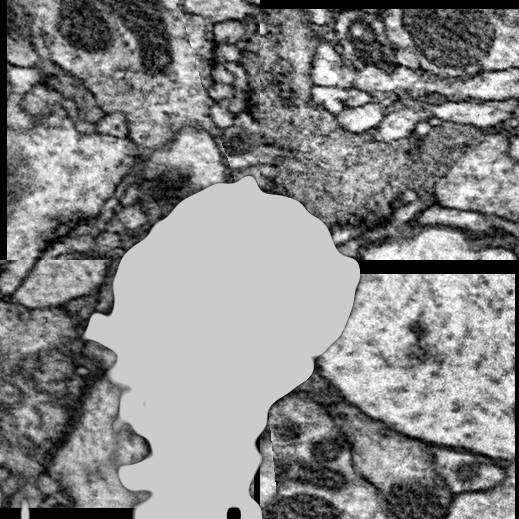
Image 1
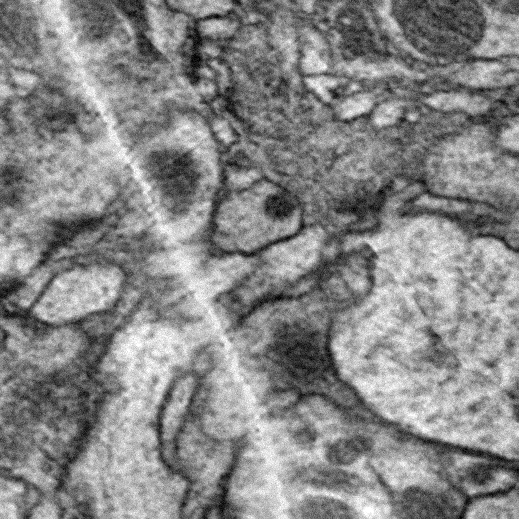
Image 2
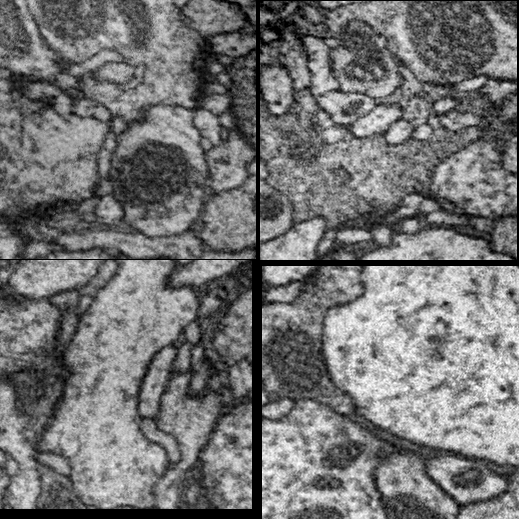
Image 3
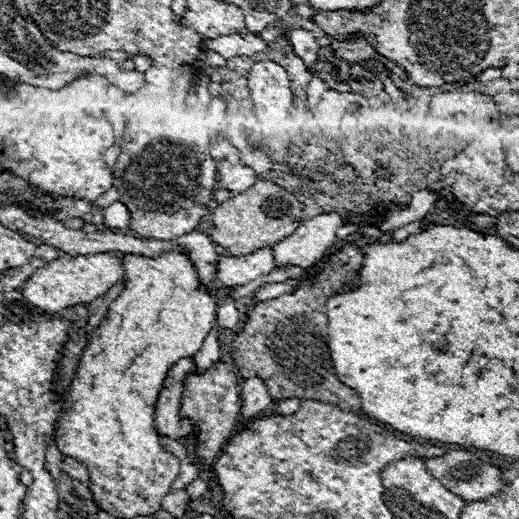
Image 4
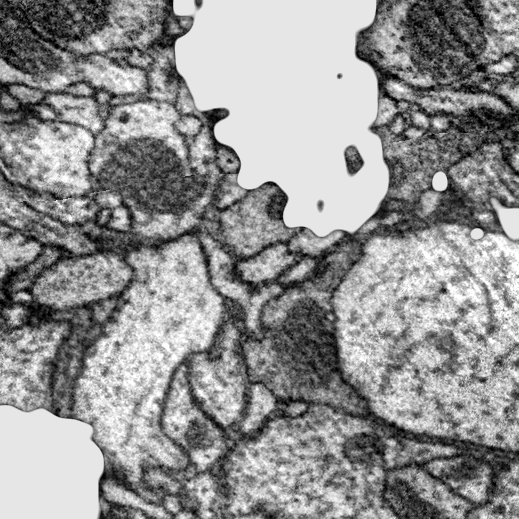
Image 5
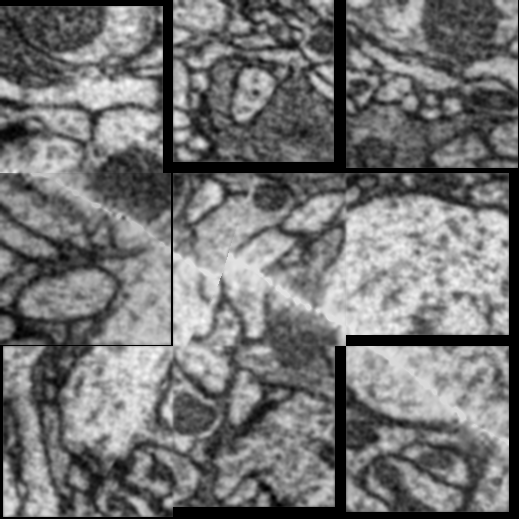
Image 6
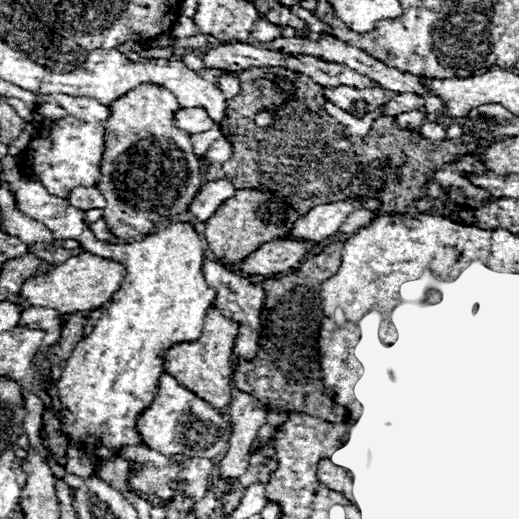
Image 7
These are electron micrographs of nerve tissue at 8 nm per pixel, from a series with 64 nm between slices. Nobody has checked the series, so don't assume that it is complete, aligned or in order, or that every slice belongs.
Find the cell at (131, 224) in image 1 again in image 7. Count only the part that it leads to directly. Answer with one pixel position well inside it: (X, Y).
(100, 231)

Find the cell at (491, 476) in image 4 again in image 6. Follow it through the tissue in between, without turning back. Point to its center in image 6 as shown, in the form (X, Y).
(451, 467)

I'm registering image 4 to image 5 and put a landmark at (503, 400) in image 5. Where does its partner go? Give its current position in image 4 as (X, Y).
(497, 401)

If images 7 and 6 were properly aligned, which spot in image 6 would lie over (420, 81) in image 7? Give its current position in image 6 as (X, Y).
(418, 62)

